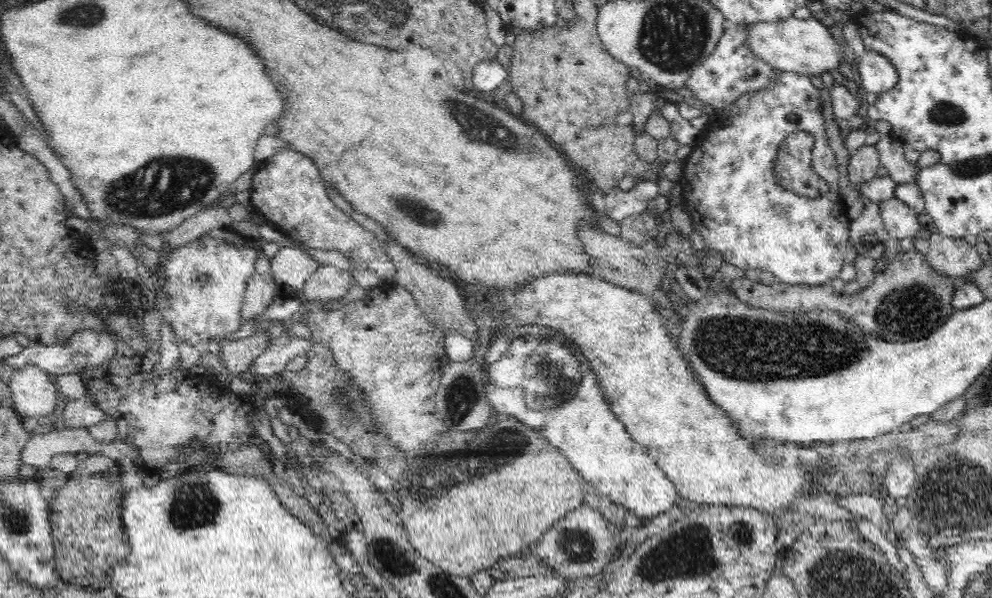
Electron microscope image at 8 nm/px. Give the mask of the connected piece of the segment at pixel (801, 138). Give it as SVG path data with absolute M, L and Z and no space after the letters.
M796 131L783 140L776 156L780 184L798 195L817 197L828 194L828 183L824 183L812 169L814 141L809 132Z

